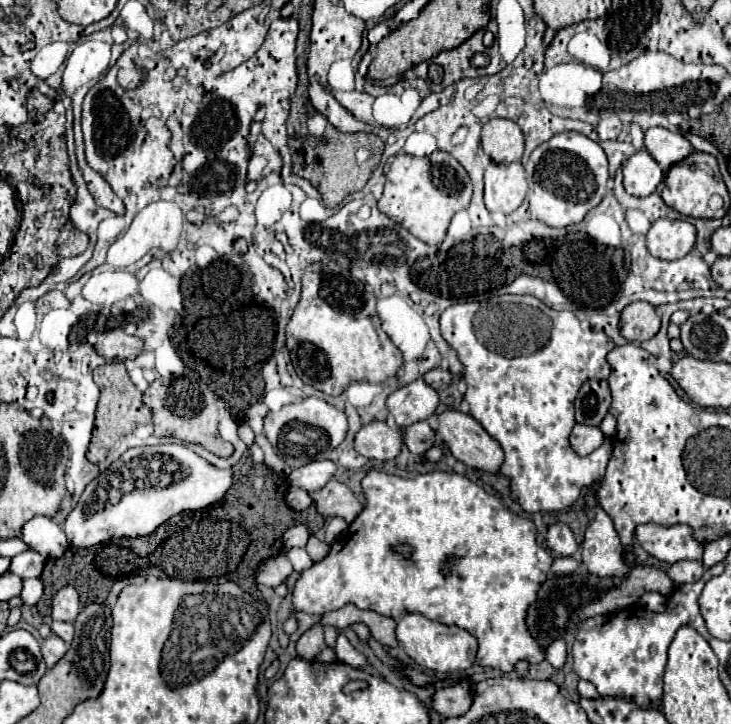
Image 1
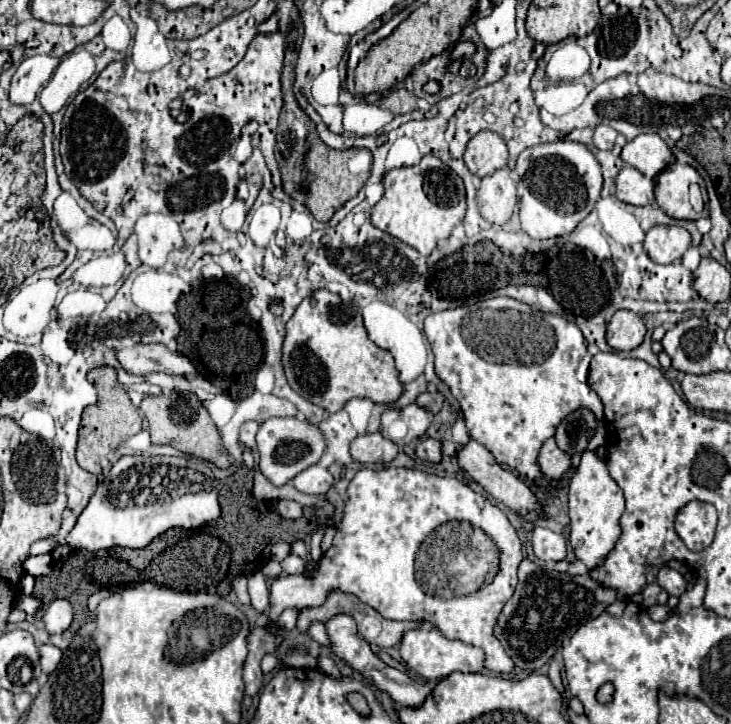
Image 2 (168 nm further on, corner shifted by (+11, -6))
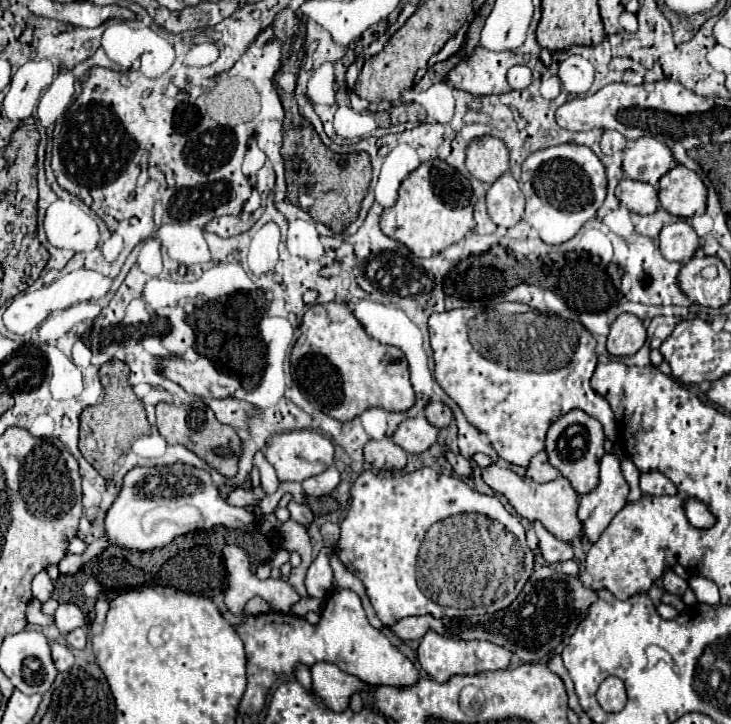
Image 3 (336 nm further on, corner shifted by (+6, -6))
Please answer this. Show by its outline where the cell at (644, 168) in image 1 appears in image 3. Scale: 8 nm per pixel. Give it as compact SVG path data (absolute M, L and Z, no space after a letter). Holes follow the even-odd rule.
M621 179L619 185L617 185L615 195L631 213L649 215L649 213L655 213L657 207L659 207L657 189L649 183Z

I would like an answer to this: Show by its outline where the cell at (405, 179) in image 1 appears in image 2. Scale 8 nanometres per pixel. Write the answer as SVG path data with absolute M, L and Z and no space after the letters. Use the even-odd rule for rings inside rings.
M426 155L420 165L390 169L384 175L384 195L372 207L372 225L430 255L440 239L446 239L454 225L464 219L466 193L462 179L438 157Z

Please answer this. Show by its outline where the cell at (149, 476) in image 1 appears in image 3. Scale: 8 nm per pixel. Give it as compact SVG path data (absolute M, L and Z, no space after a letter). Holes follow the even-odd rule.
M187 465L135 467L125 475L123 489L107 513L105 531L111 543L135 551L151 551L169 545L175 537L197 529L225 525L243 529L261 519L259 507L231 507L221 499L211 477L203 469Z

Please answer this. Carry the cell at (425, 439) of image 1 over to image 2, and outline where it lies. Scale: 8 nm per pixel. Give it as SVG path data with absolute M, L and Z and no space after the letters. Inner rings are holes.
M424 437L418 441L416 445L416 455L422 459L422 461L432 461L432 463L438 463L442 459L442 453L440 453L440 441L438 439L430 439L430 437Z

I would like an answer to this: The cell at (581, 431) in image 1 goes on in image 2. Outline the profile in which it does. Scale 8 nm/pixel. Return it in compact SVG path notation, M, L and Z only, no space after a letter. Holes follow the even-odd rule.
M550 437L548 441L544 441L540 457L538 457L538 465L548 479L558 479L564 471L568 471L570 461L572 461L572 455L564 453L556 445L556 437Z

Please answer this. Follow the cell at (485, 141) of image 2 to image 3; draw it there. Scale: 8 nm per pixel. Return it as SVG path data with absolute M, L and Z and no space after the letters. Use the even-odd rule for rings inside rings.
M479 137L469 143L465 165L475 179L495 183L503 173L509 171L509 151L501 139Z

